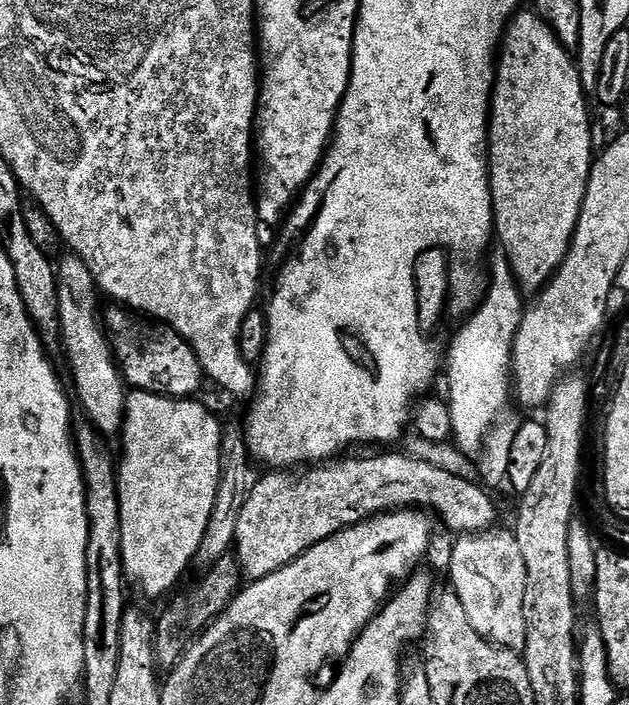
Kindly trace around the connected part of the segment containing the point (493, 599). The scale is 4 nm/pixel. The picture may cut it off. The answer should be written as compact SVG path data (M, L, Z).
M515 531L470 532L459 537L460 540L452 548L452 561L448 564L448 572L452 575L450 587L456 591L462 606L466 606L466 618L470 618L470 626L482 634L490 643L499 648L508 648L512 652L523 653L526 646L526 614L524 599L526 598L526 562L522 558L522 550L516 541Z

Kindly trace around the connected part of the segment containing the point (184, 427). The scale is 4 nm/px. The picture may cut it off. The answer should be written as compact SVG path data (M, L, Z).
M133 391L126 402L126 410L124 411L124 426L122 429L122 441L124 440L124 457L121 455L118 460L118 479L116 485L118 486L118 498L120 499L120 529L122 530L122 562L124 563L124 574L129 585L137 584L150 599L156 600L159 596L167 597L173 591L172 587L179 582L184 576L184 571L191 566L192 560L194 564L194 554L199 553L200 543L206 534L206 526L210 522L210 514L214 510L214 502L218 498L218 486L220 485L220 473L222 471L222 449L224 446L224 433L222 431L222 424L216 421L216 416L204 404L199 404L199 399L189 398L187 400L174 400L170 396L156 396L153 392L138 392Z

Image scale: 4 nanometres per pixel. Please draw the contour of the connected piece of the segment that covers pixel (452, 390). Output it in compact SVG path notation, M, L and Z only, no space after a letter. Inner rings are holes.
M494 256L491 257L490 283L484 303L465 319L469 320L453 338L448 356L446 352L446 403L452 419L454 444L468 456L476 456L484 448L476 468L480 471L479 479L492 490L496 490L500 483L503 485L508 479L510 449L514 434L522 423L522 416L508 405L508 396L510 400L514 392L510 383L512 347L526 307L526 300L523 300L525 297L520 285L516 283L512 267L508 265L507 256Z

